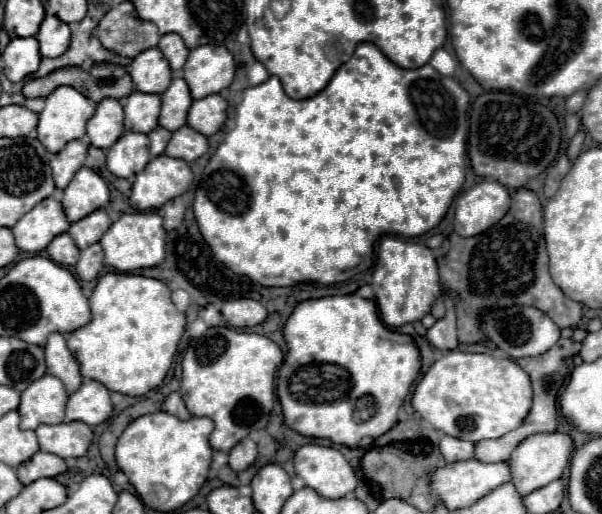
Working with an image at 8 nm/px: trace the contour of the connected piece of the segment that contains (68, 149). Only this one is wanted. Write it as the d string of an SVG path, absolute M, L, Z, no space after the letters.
M81 140L69 142L61 152L51 156L51 170L53 170L53 182L59 190L63 190L73 174L83 166L87 156L87 146Z

